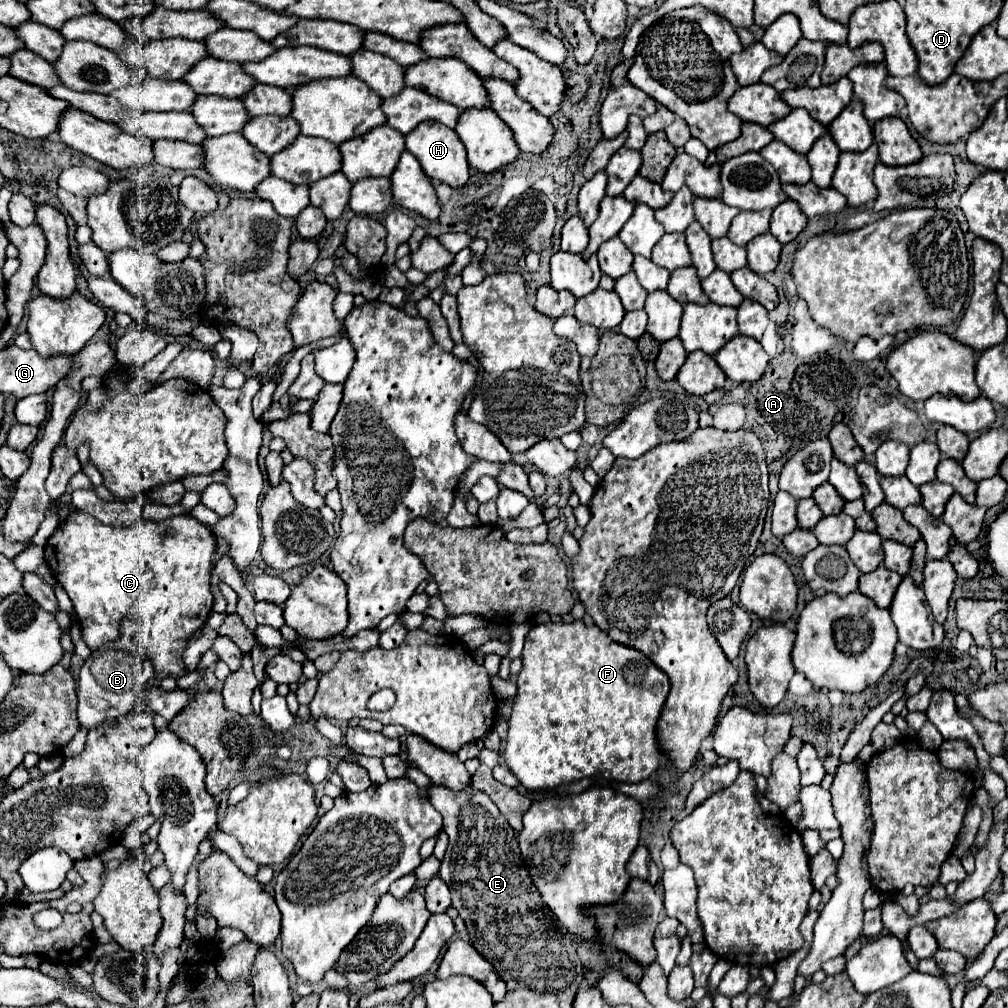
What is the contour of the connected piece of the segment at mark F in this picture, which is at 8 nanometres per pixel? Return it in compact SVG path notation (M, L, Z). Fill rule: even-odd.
M574 620L570 624L566 624L566 622L534 624L528 630L526 640L524 640L522 670L518 674L516 686L518 686L518 692L514 696L512 712L508 718L508 738L506 738L506 746L504 746L504 762L526 790L556 788L560 784L576 782L582 778L604 778L604 780L616 780L616 782L642 782L642 780L650 778L650 774L660 766L660 750L656 744L656 720L658 720L660 710L664 706L664 698L668 696L670 682L642 652L610 640L608 634L602 632L600 628L584 626L582 620Z

